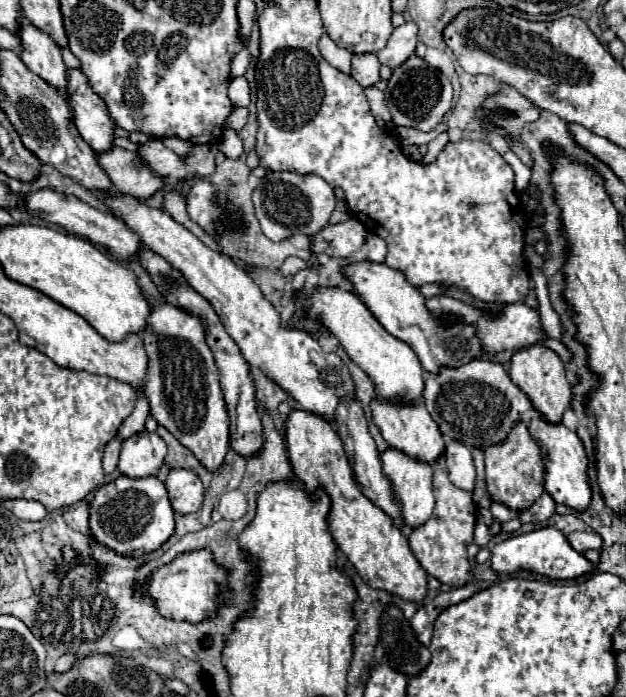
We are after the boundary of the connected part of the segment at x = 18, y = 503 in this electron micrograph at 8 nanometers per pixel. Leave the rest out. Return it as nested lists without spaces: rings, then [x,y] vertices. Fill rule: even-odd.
[[[4,500],[2,506],[8,508],[16,518],[30,520],[30,522],[44,520],[46,514],[48,514],[46,508],[36,500]]]

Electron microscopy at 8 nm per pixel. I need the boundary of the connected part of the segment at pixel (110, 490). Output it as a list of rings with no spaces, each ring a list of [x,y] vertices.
[[[120,476],[114,482],[100,486],[90,502],[90,532],[100,544],[122,556],[138,558],[158,550],[174,534],[174,510],[166,486],[156,476]]]

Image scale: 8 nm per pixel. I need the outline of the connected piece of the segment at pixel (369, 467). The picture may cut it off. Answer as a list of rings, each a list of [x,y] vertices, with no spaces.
[[[342,398],[338,402],[338,408],[336,408],[336,414],[334,414],[334,424],[336,424],[336,432],[338,436],[342,438],[344,442],[344,450],[346,450],[346,456],[352,464],[352,470],[354,470],[354,478],[362,490],[362,494],[372,502],[376,504],[378,508],[382,508],[388,516],[392,516],[394,524],[398,528],[404,526],[402,522],[402,510],[400,506],[394,502],[392,498],[392,488],[390,488],[390,482],[386,480],[384,472],[382,472],[382,464],[380,464],[380,458],[378,458],[378,450],[376,450],[376,444],[374,444],[374,438],[370,436],[368,432],[368,422],[364,418],[364,410],[362,410],[362,404],[358,398]]]

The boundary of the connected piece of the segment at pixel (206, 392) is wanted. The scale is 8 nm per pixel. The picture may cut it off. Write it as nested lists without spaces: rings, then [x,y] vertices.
[[[162,304],[162,306],[154,306],[146,330],[142,334],[142,342],[148,354],[148,370],[146,370],[146,384],[144,384],[144,392],[146,398],[150,400],[150,414],[156,418],[158,424],[162,424],[164,428],[168,428],[186,448],[190,448],[194,452],[194,456],[208,468],[208,470],[218,470],[220,464],[224,462],[224,456],[228,452],[228,412],[224,406],[224,396],[222,396],[222,388],[220,388],[220,380],[218,380],[218,368],[216,362],[212,358],[212,352],[206,344],[204,338],[204,326],[202,322],[176,308],[170,304]]]

